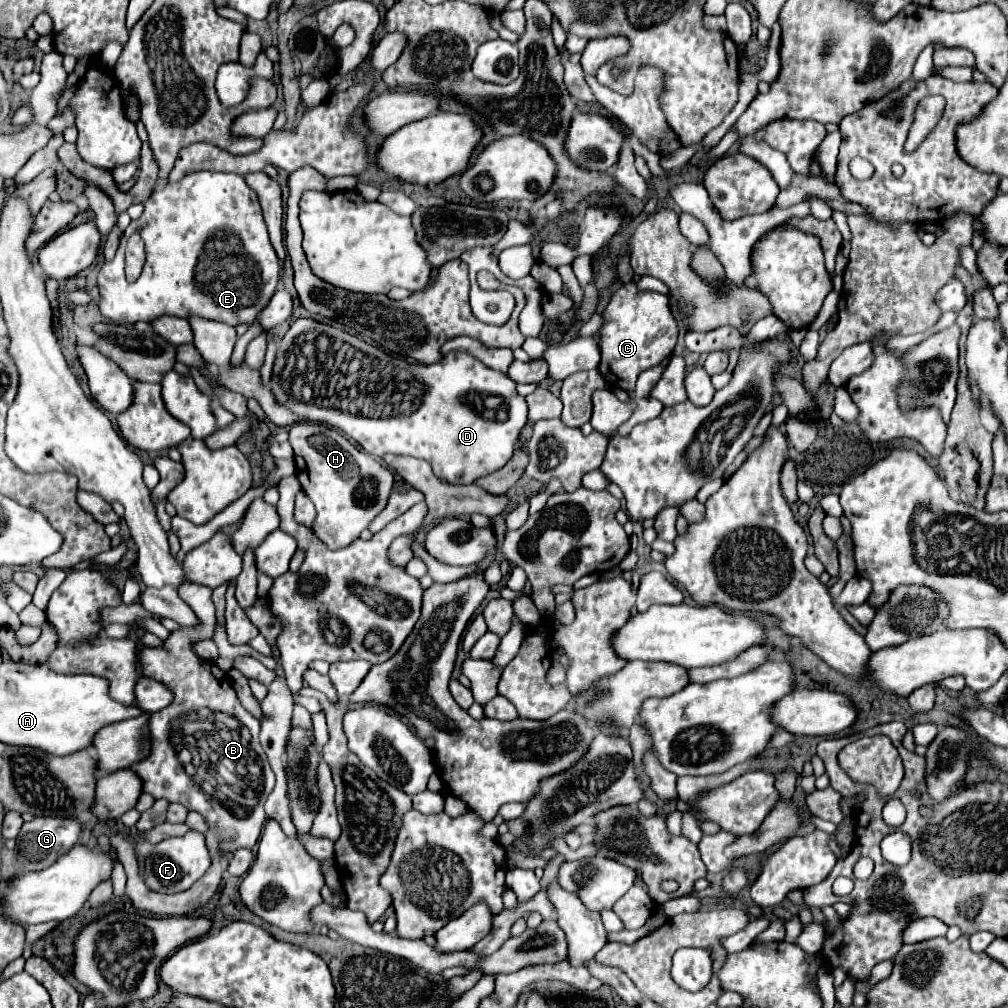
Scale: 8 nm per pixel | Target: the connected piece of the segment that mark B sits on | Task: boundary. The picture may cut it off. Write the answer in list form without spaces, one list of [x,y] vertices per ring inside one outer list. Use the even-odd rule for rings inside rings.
[[[184,582],[178,592],[202,624],[198,628],[172,632],[160,648],[140,650],[142,674],[168,684],[174,692],[174,704],[152,714],[150,736],[154,752],[146,760],[130,766],[130,770],[142,776],[144,792],[154,798],[186,804],[186,808],[206,818],[210,826],[206,840],[212,854],[220,850],[232,854],[238,848],[252,848],[258,842],[266,820],[264,802],[276,784],[276,776],[258,742],[260,722],[240,704],[226,672],[216,664],[202,662],[192,650],[194,642],[212,638],[214,634],[216,610],[212,604],[212,588]],[[182,750],[190,752],[190,764],[194,764],[192,776],[186,772],[186,762],[180,760]]]

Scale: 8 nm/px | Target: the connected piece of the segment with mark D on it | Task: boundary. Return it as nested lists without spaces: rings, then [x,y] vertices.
[[[300,318],[296,320],[290,330],[286,332],[286,336],[282,338],[282,346],[278,350],[276,362],[274,362],[274,374],[272,374],[272,392],[278,398],[280,404],[286,404],[286,408],[290,408],[292,412],[298,412],[298,416],[302,416],[302,420],[310,420],[310,422],[322,422],[326,426],[332,426],[336,430],[340,430],[342,434],[346,434],[348,438],[352,438],[356,444],[360,444],[368,454],[382,458],[386,452],[394,452],[394,454],[406,454],[406,456],[416,456],[416,458],[424,458],[430,462],[434,474],[440,480],[446,480],[450,484],[470,484],[480,476],[486,476],[490,472],[500,470],[512,456],[514,452],[514,444],[524,428],[524,424],[528,422],[528,404],[526,400],[516,392],[516,382],[512,378],[508,378],[506,374],[492,370],[488,366],[484,366],[480,360],[476,360],[472,354],[464,352],[464,350],[456,350],[456,352],[448,352],[446,356],[442,356],[438,362],[434,364],[418,364],[418,362],[408,362],[402,360],[398,356],[390,356],[384,350],[370,346],[350,334],[344,334],[342,330],[336,330],[332,326],[308,320],[308,318]]]

